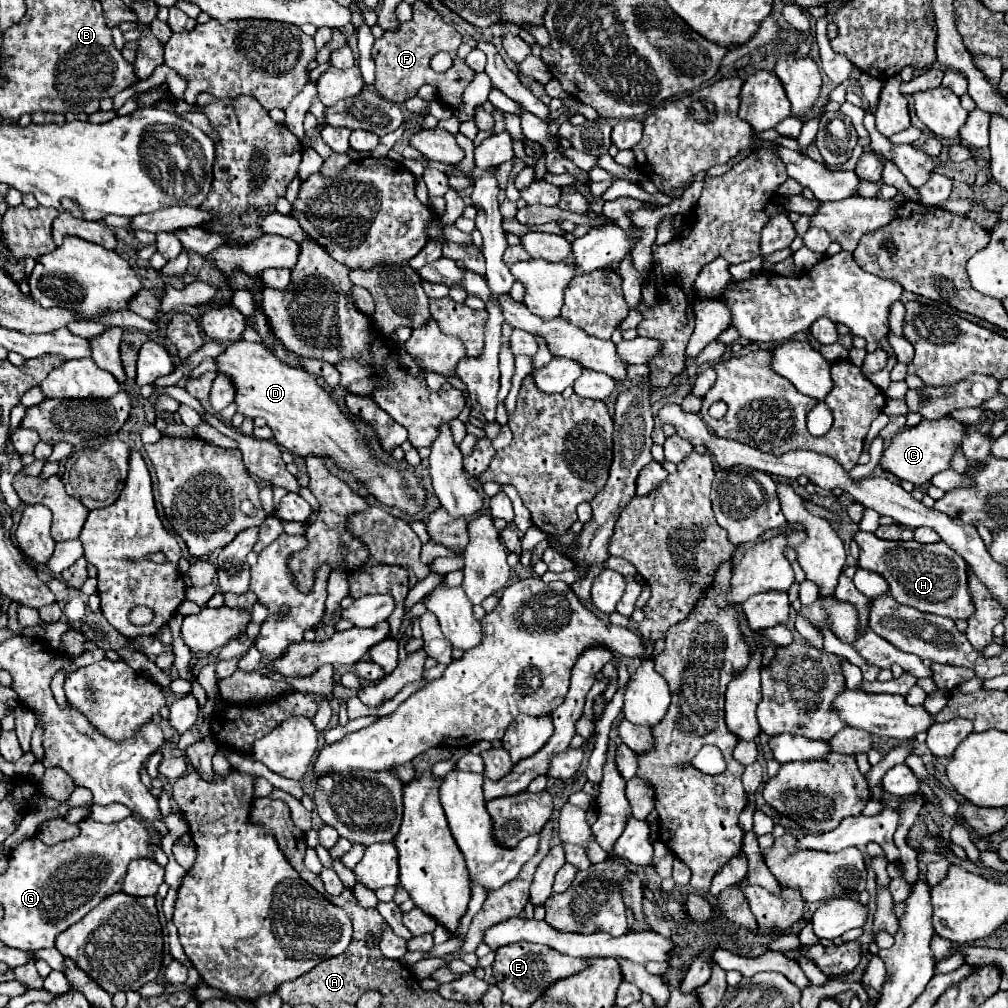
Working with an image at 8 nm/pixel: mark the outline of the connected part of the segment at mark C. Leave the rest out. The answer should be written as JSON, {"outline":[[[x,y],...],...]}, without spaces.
{"outline":[[[947,416],[933,422],[921,420],[917,426],[905,428],[903,432],[893,436],[891,444],[881,454],[879,466],[885,472],[891,472],[893,476],[897,476],[899,480],[909,480],[915,486],[925,486],[937,472],[943,472],[949,468],[951,456],[955,454],[955,448],[961,444],[963,434],[965,434],[963,424]]]}

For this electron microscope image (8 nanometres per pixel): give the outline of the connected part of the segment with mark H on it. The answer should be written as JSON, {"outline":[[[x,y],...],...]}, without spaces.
{"outline":[[[861,530],[853,534],[853,540],[861,550],[859,566],[881,574],[889,582],[889,592],[899,604],[913,606],[921,612],[949,616],[951,620],[969,618],[969,614],[973,614],[973,602],[967,590],[967,562],[943,540],[935,544],[921,544],[915,540],[891,542]]]}

